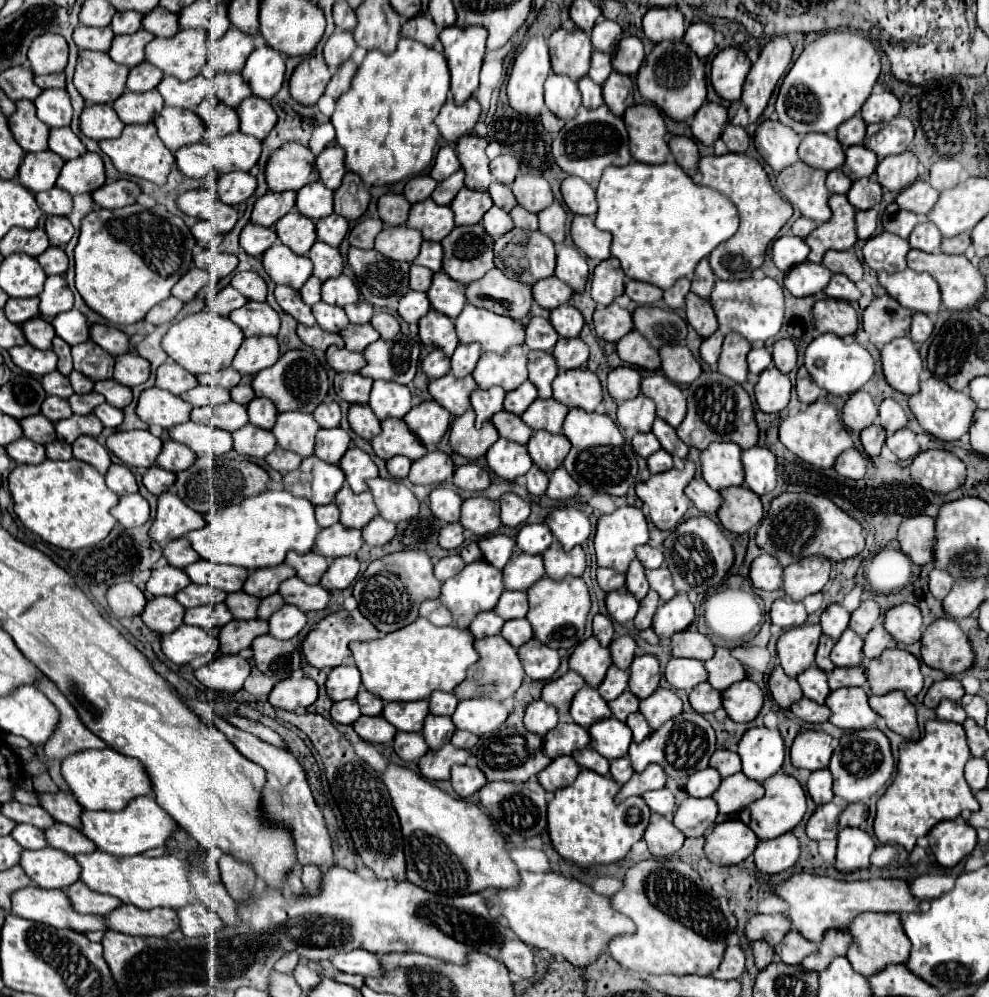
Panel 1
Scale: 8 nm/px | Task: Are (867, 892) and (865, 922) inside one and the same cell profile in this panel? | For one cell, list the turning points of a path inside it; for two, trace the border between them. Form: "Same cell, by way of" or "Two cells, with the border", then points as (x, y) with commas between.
Two cells, with the border (847, 928), (847, 926), (850, 924), (850, 921), (853, 921), (860, 913), (876, 912), (897, 913), (902, 915)

